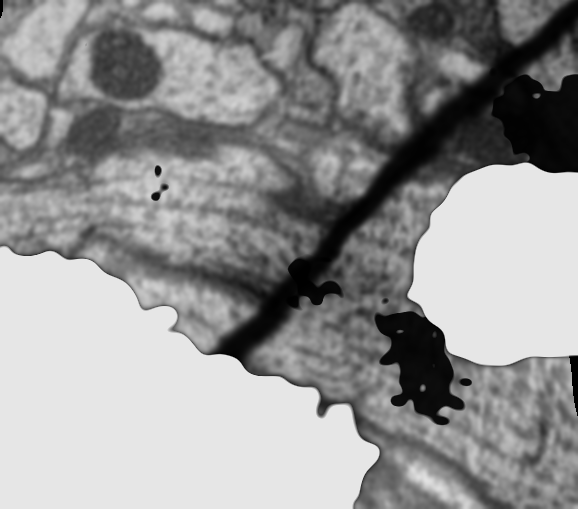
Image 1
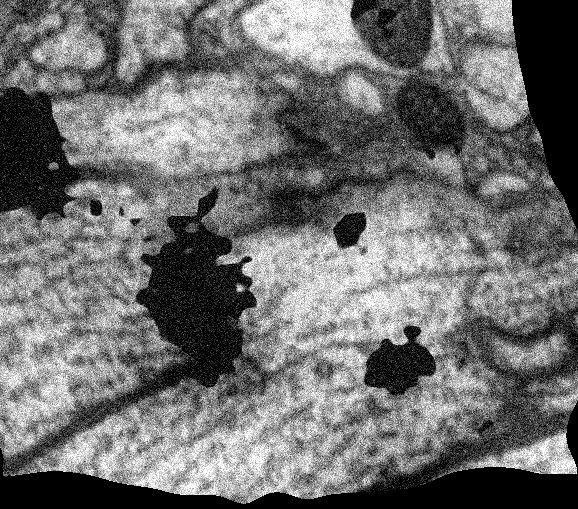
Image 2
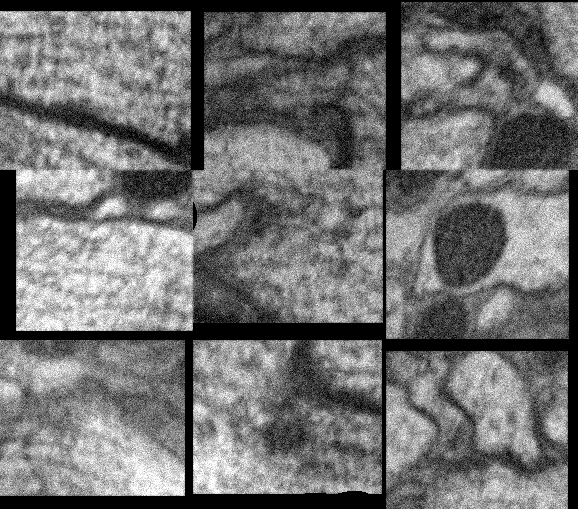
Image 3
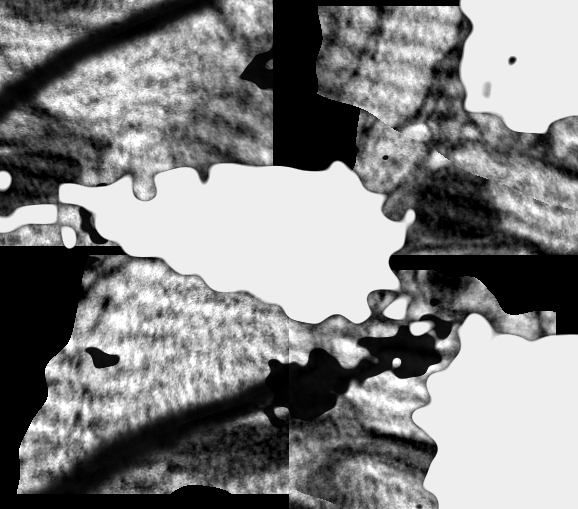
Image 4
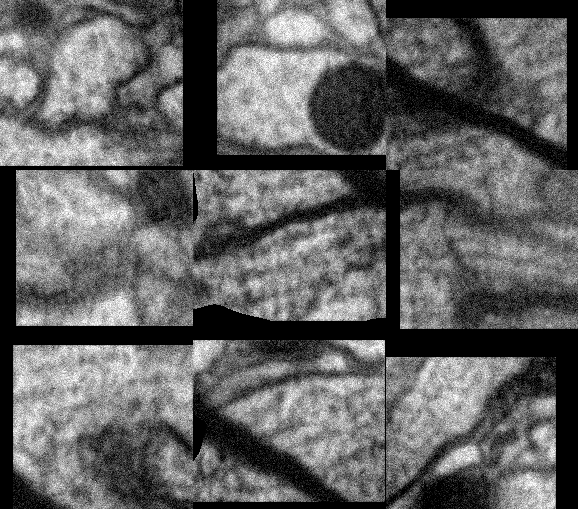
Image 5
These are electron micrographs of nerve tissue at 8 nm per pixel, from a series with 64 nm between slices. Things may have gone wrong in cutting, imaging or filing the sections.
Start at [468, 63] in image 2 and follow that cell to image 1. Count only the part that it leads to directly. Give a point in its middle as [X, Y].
[14, 112]

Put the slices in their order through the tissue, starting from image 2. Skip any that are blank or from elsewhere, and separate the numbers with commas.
2, 3, 5, 4, 1

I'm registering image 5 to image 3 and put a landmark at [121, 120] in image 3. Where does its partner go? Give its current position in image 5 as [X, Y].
[309, 201]

